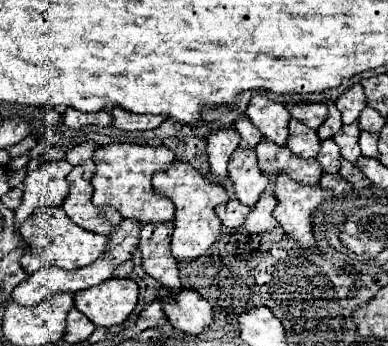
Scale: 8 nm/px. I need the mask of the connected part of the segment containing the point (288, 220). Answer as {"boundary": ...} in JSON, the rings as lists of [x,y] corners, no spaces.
{"boundary":[[[280,175],[274,193],[278,199],[274,219],[282,225],[284,233],[298,245],[298,249],[318,251],[314,245],[316,237],[312,231],[312,217],[316,209],[326,201],[326,195],[332,195],[332,191],[300,185],[288,175]]]}

